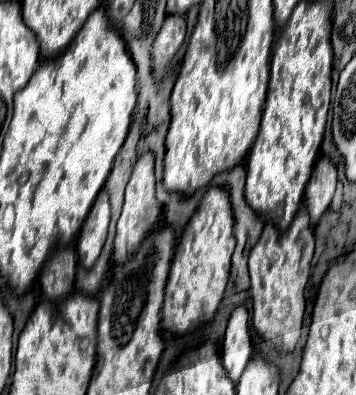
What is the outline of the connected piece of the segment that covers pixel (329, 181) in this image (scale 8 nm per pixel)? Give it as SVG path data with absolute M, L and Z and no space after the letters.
M320 158L306 186L306 208L312 226L316 226L320 216L328 210L334 190L336 190L336 166L328 158Z

